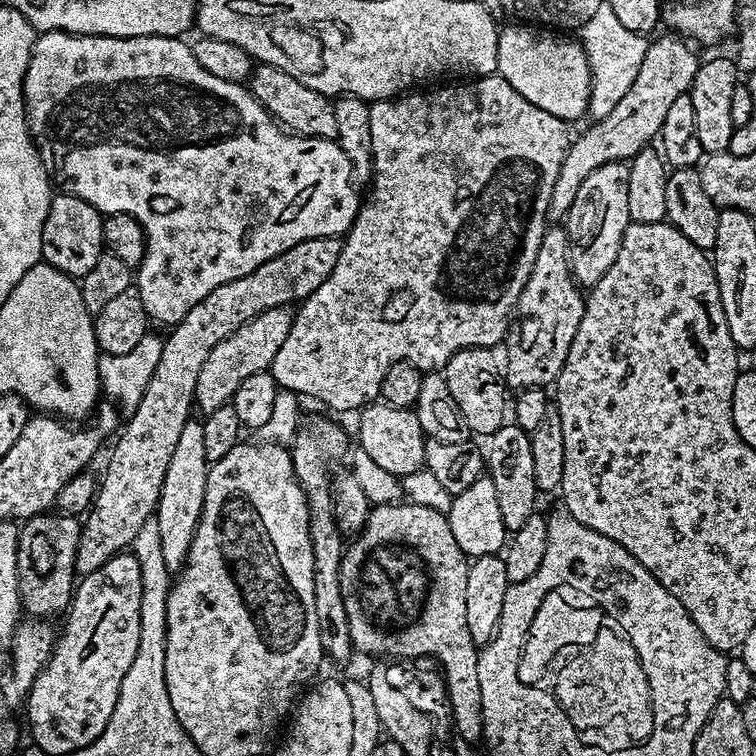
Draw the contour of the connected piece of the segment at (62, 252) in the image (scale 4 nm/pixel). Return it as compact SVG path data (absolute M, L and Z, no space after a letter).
M61 191L53 195L46 222L42 226L43 263L62 270L62 274L79 278L90 274L91 268L98 263L98 258L105 252L104 216L97 208L90 206L82 198Z

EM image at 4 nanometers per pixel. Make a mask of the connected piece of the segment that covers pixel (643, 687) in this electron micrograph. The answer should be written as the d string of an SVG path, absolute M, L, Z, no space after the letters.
M604 628L598 642L592 642L594 648L562 648L558 646L550 656L558 656L558 686L549 693L560 704L560 709L570 718L576 728L581 742L600 749L601 753L627 753L629 748L635 748L647 740L652 732L654 718L652 717L652 691L648 685L646 674L642 670L642 662L630 642L620 628L610 632Z

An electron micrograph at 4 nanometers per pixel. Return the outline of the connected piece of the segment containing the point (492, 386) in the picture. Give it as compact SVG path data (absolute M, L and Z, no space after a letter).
M463 348L458 350L450 358L450 362L444 365L442 375L446 386L450 386L450 395L454 398L454 402L458 402L458 410L462 414L469 433L476 435L477 432L481 438L487 438L494 435L505 424L506 380L502 375L501 365L498 363L497 353L493 349Z

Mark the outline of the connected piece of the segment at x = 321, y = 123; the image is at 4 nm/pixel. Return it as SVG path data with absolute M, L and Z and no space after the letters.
M257 63L252 69L250 91L252 97L270 113L272 119L289 133L323 140L336 140L333 101L327 96L318 94L318 90L310 90L310 86L302 86L302 82L286 74L286 70Z

